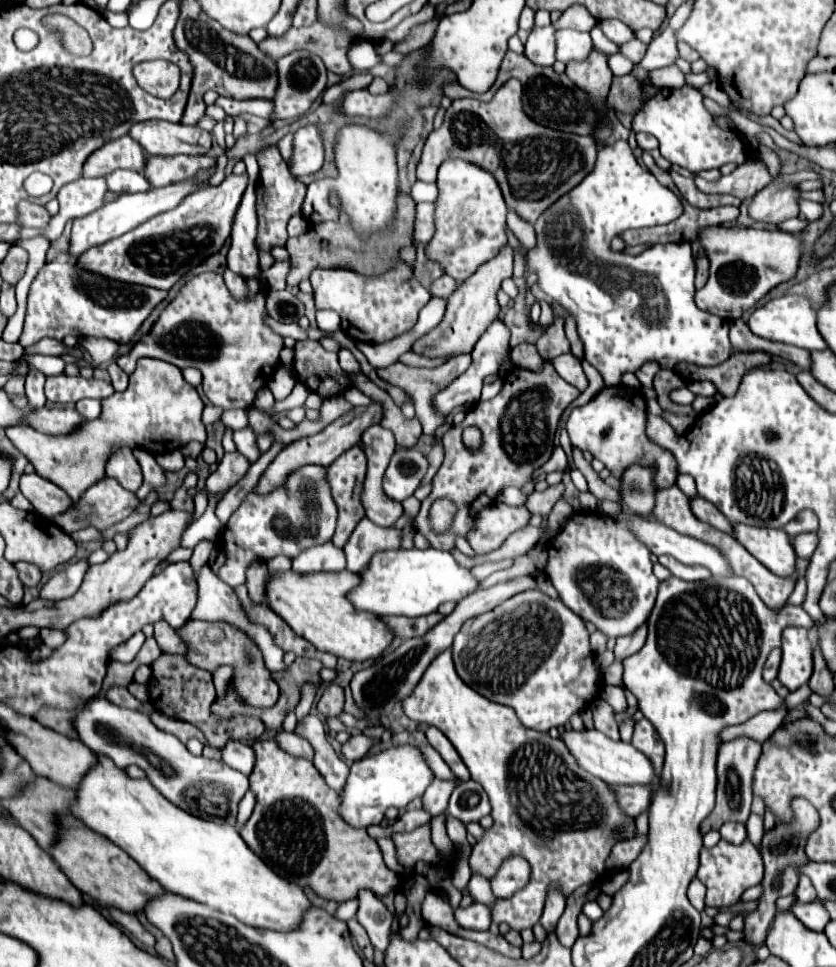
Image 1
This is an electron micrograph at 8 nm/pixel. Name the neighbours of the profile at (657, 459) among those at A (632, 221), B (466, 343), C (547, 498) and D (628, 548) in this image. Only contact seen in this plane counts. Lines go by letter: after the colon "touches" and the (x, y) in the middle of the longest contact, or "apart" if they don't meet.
A: touches (612, 386)
B: apart
C: apart
D: apart

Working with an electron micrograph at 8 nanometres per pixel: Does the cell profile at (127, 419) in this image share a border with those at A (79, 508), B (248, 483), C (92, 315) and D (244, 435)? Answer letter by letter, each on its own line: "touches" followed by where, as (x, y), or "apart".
A: touches (88, 488)
B: apart
C: apart
D: apart

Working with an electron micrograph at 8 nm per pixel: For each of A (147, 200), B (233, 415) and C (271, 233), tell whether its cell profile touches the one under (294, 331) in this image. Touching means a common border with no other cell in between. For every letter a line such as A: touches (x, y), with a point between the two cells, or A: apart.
A: apart
B: apart
C: apart

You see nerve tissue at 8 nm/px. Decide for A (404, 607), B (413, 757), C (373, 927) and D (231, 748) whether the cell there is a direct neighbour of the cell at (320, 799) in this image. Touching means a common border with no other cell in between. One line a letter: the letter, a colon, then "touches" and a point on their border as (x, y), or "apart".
A: apart
B: touches (346, 820)
C: touches (369, 889)
D: touches (254, 758)

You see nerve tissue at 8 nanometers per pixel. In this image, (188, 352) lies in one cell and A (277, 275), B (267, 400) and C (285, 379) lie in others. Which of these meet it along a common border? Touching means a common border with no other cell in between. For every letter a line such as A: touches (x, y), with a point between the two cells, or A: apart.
A: touches (264, 281)
B: touches (256, 394)
C: touches (271, 374)

